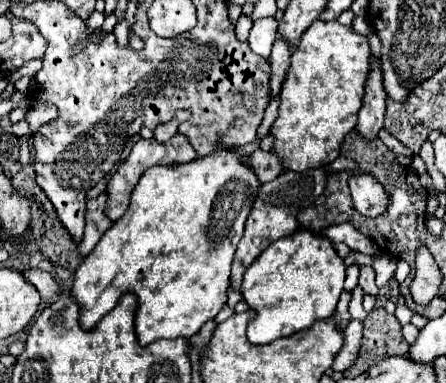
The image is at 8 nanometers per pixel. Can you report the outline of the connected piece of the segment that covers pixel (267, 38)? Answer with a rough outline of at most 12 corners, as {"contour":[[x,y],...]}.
{"contour":[[274,18],[254,20],[248,44],[258,56],[268,58],[276,39]]}

